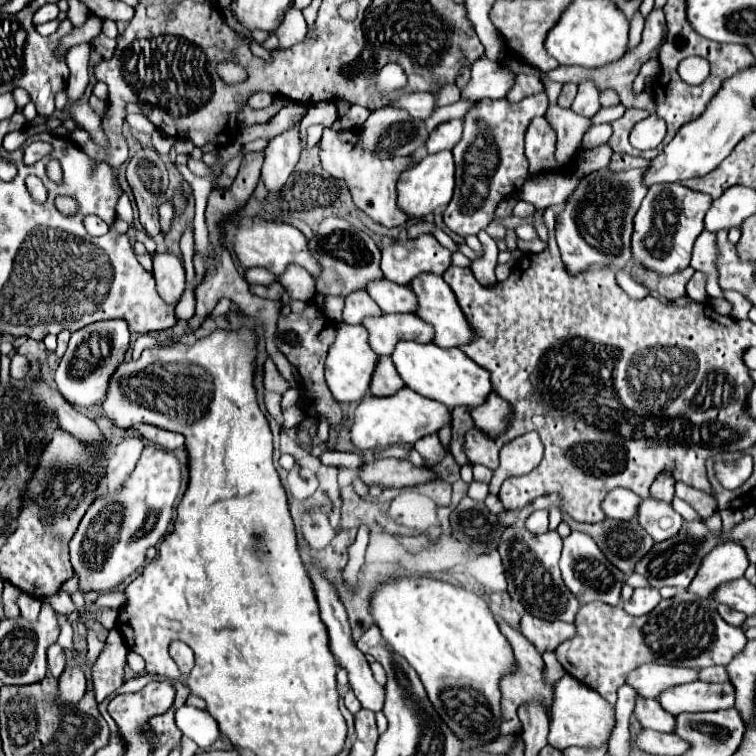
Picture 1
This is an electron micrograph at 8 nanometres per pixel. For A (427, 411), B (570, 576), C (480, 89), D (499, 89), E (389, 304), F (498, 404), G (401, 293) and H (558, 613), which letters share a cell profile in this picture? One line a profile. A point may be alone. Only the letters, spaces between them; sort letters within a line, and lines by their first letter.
A
B
C D
E G
F
H

